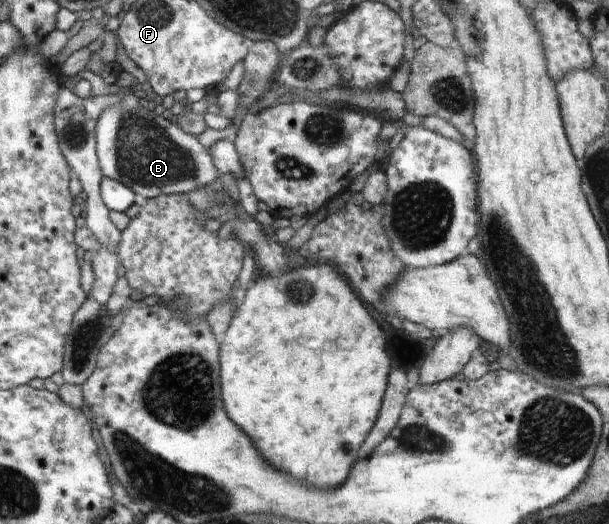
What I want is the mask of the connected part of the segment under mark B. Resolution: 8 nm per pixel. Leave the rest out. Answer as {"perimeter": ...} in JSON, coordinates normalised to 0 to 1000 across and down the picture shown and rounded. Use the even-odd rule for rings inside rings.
{"perimeter":[[[222,168],[204,176],[204,187],[184,202],[177,202],[161,225],[156,242],[158,294],[169,340],[212,357],[223,376],[251,378],[263,370],[307,372],[325,359],[345,355],[360,338],[358,321],[351,317],[345,292],[325,271],[320,260],[309,256],[268,221],[259,221],[230,198],[233,183],[220,179]]]}

